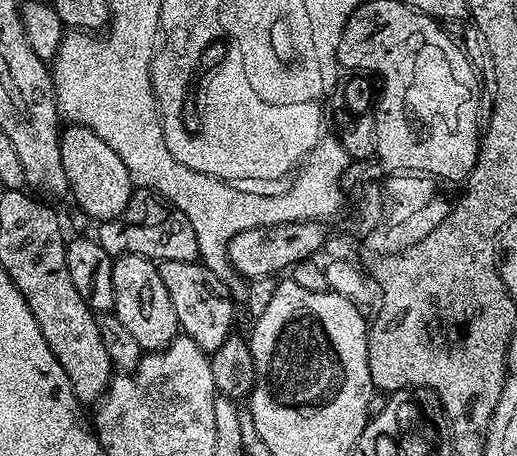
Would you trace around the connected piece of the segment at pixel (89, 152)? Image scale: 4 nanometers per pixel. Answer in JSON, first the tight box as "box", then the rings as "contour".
{"box":[60,124,136,222],"contour":[[[70,124],[60,132],[60,158],[64,162],[64,174],[68,174],[70,183],[69,195],[79,209],[85,212],[91,221],[101,222],[116,218],[128,206],[130,196],[136,187],[130,181],[128,166],[120,162],[120,154],[116,154],[91,128],[83,124]]]}

